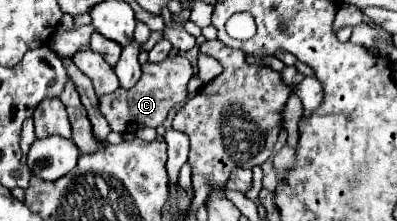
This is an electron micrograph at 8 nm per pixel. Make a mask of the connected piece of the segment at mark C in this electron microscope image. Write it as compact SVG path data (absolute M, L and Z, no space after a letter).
M176 54L172 58L166 58L158 64L146 62L142 64L142 76L138 80L138 84L130 90L122 90L118 88L112 94L106 94L100 98L100 110L104 114L104 118L108 120L108 124L112 126L112 130L116 132L136 132L142 130L146 126L158 128L162 126L162 122L166 120L170 108L178 102L184 102L188 96L188 82L192 78L192 66L188 62L188 58Z

